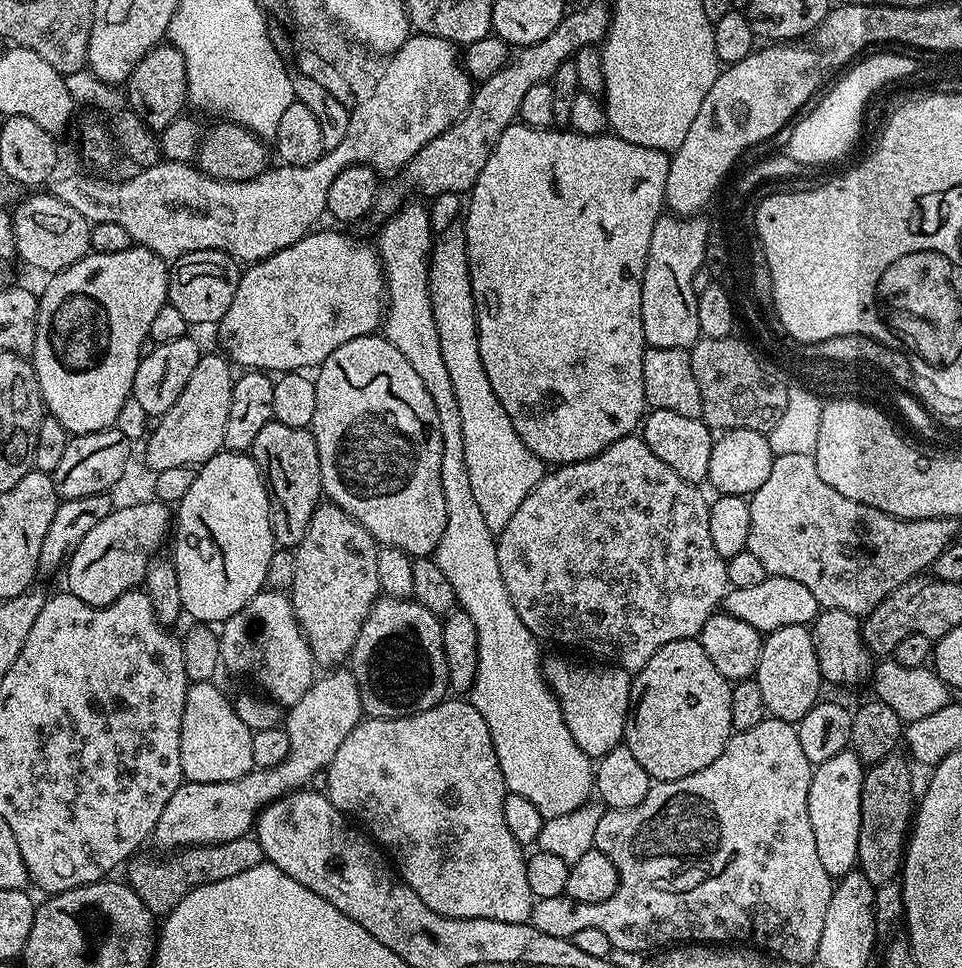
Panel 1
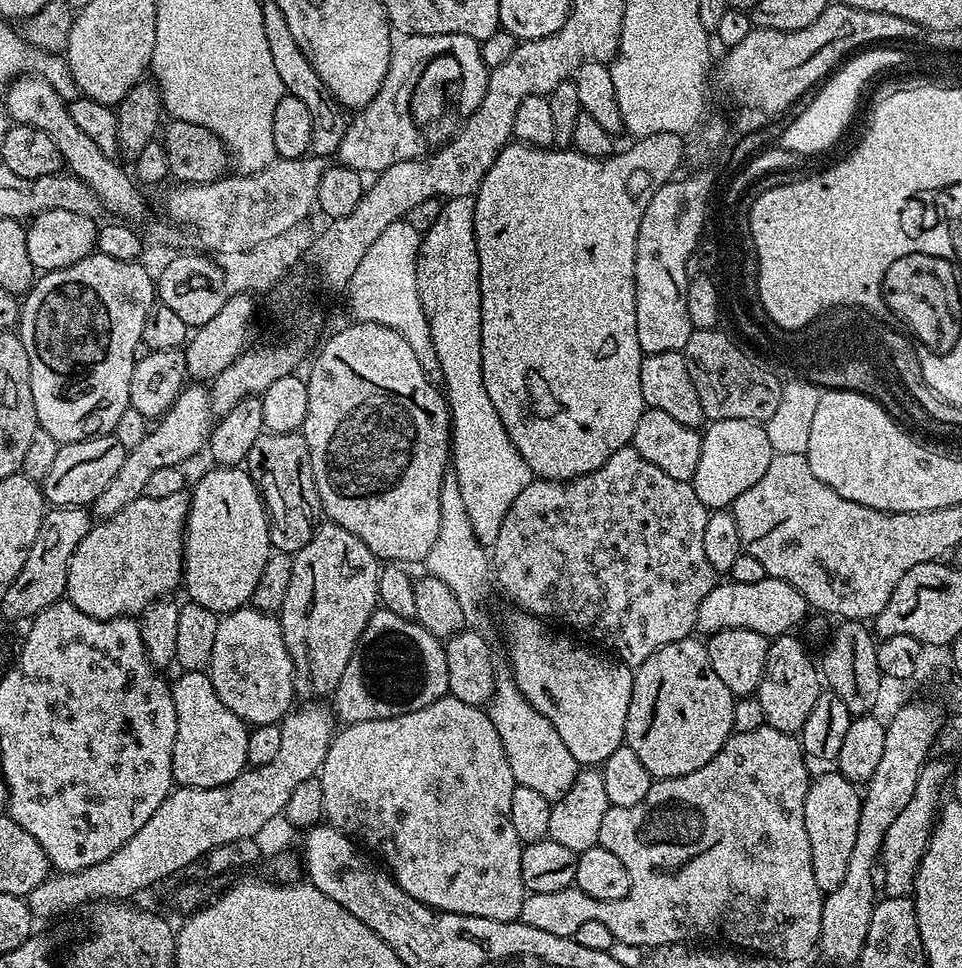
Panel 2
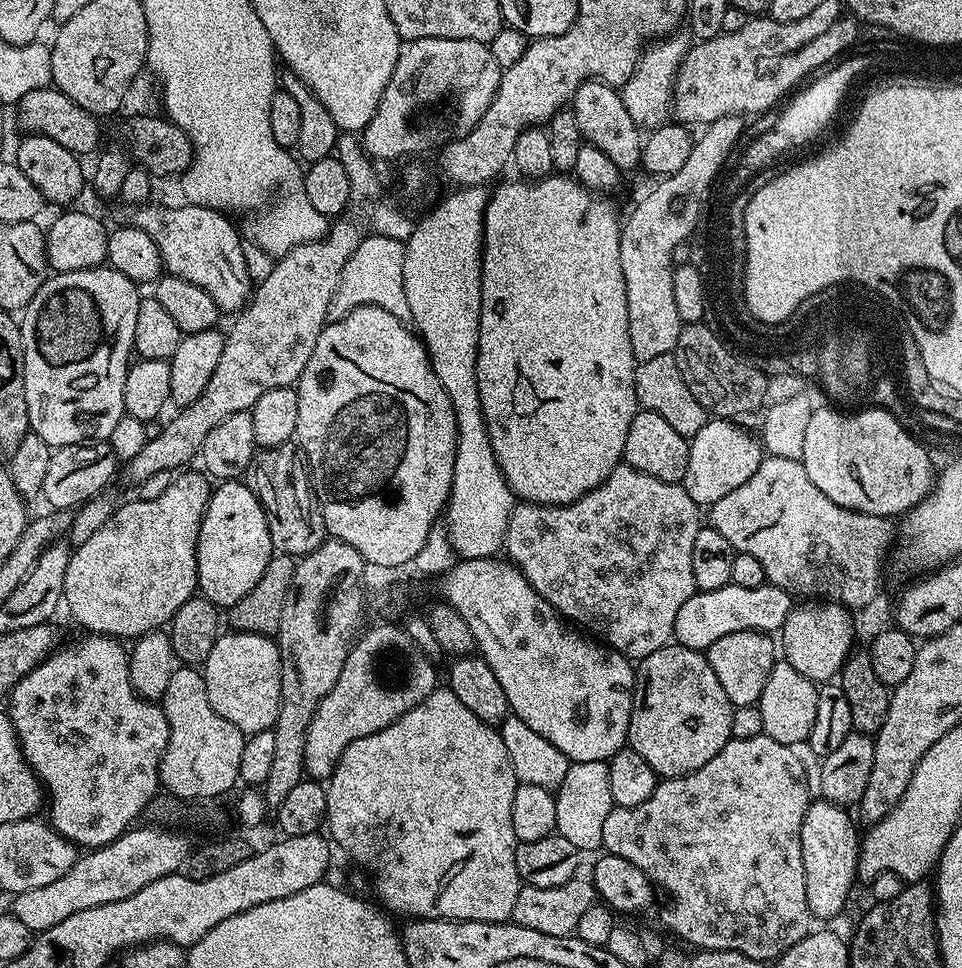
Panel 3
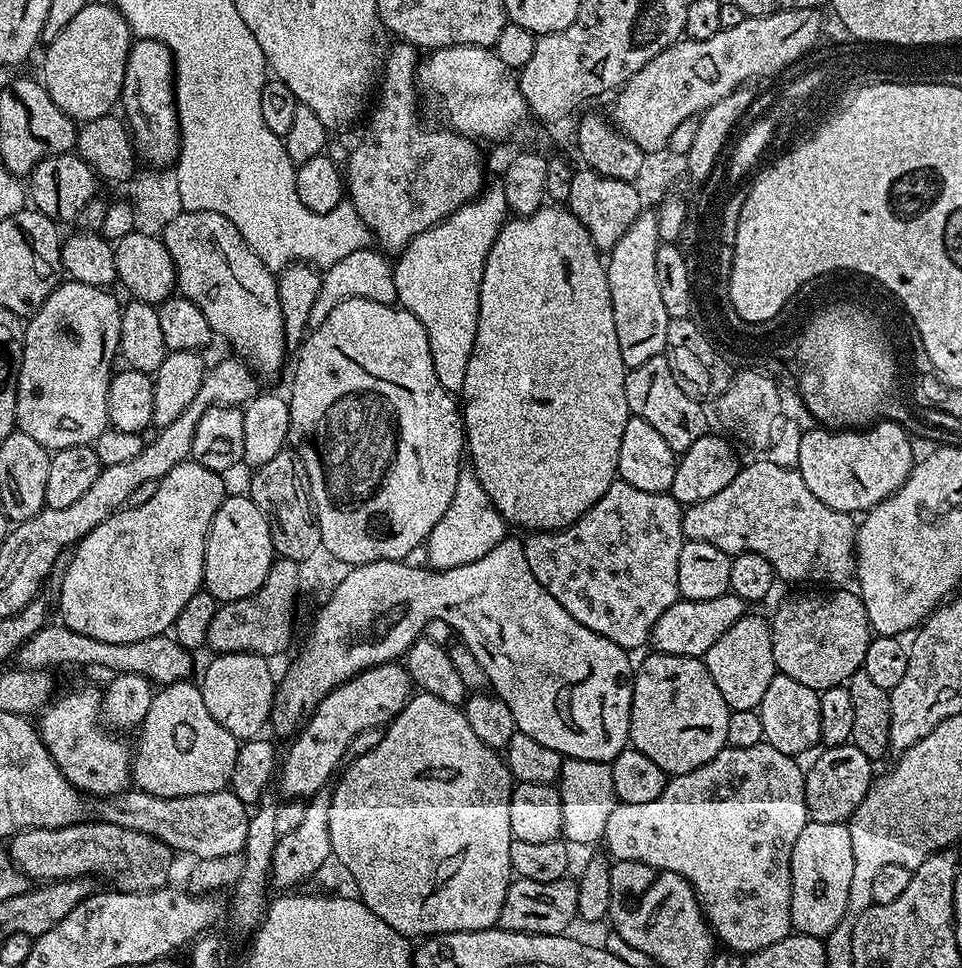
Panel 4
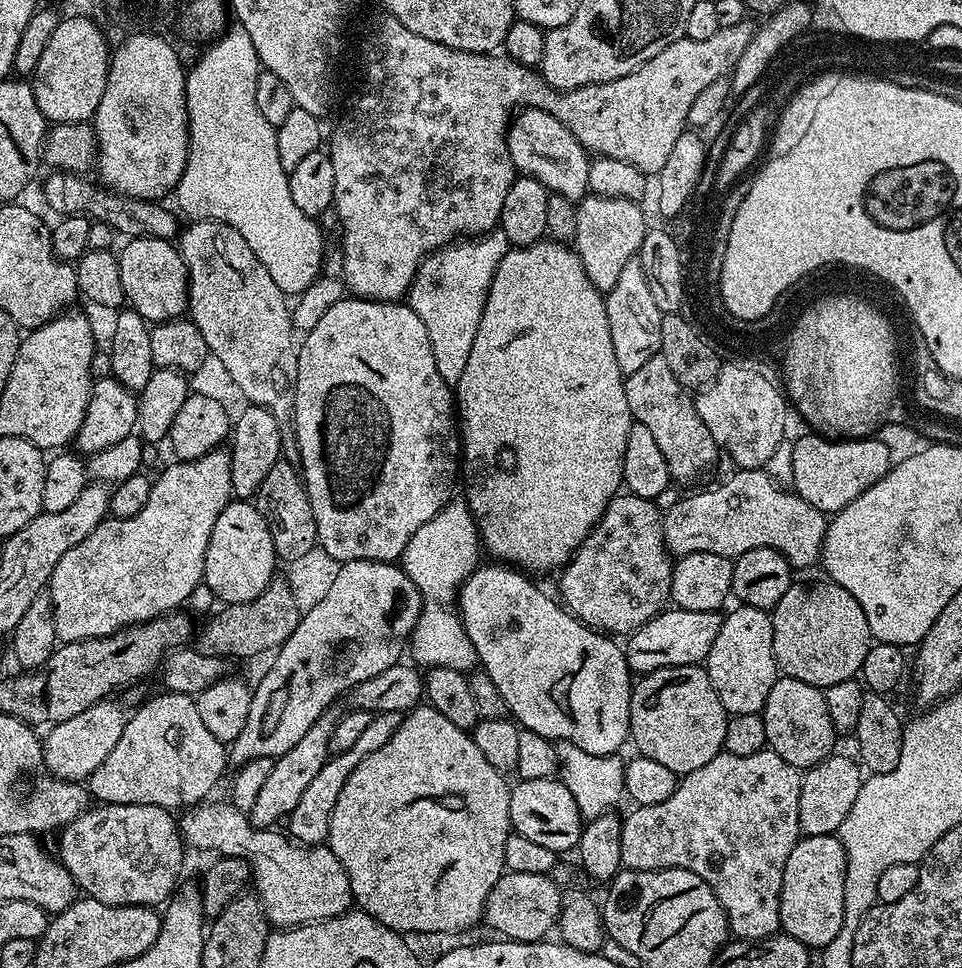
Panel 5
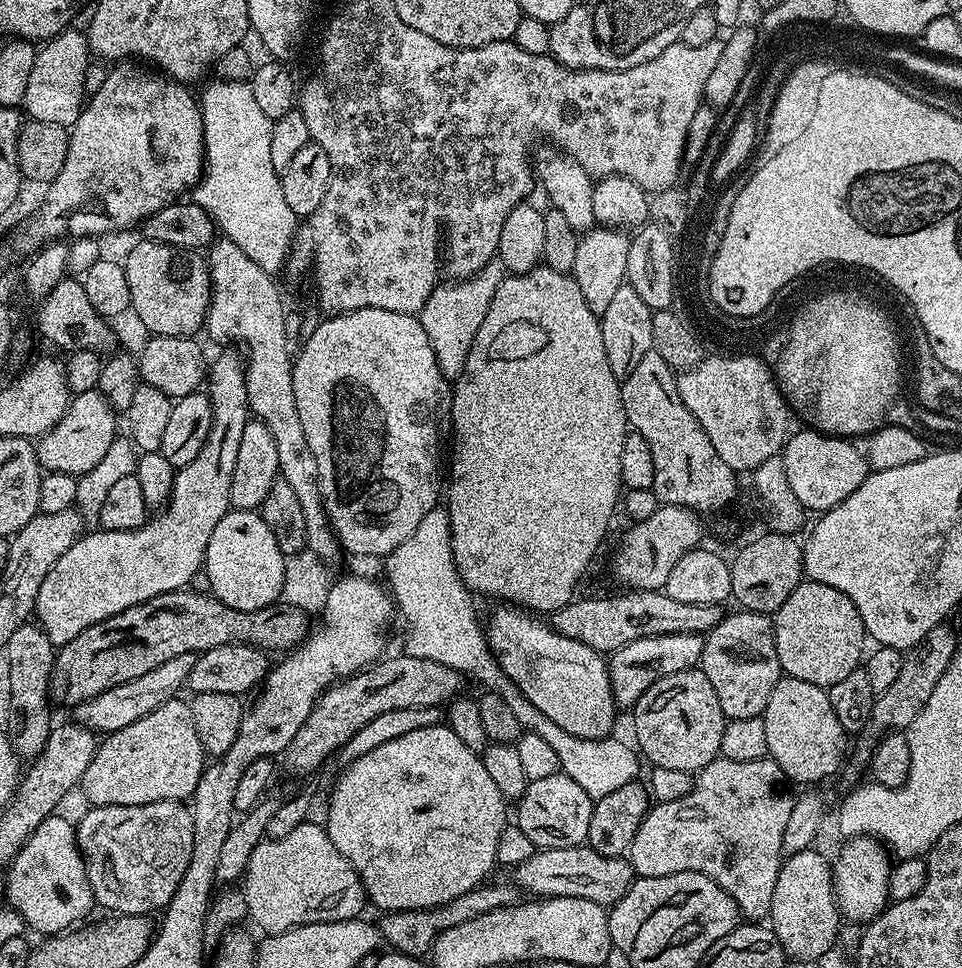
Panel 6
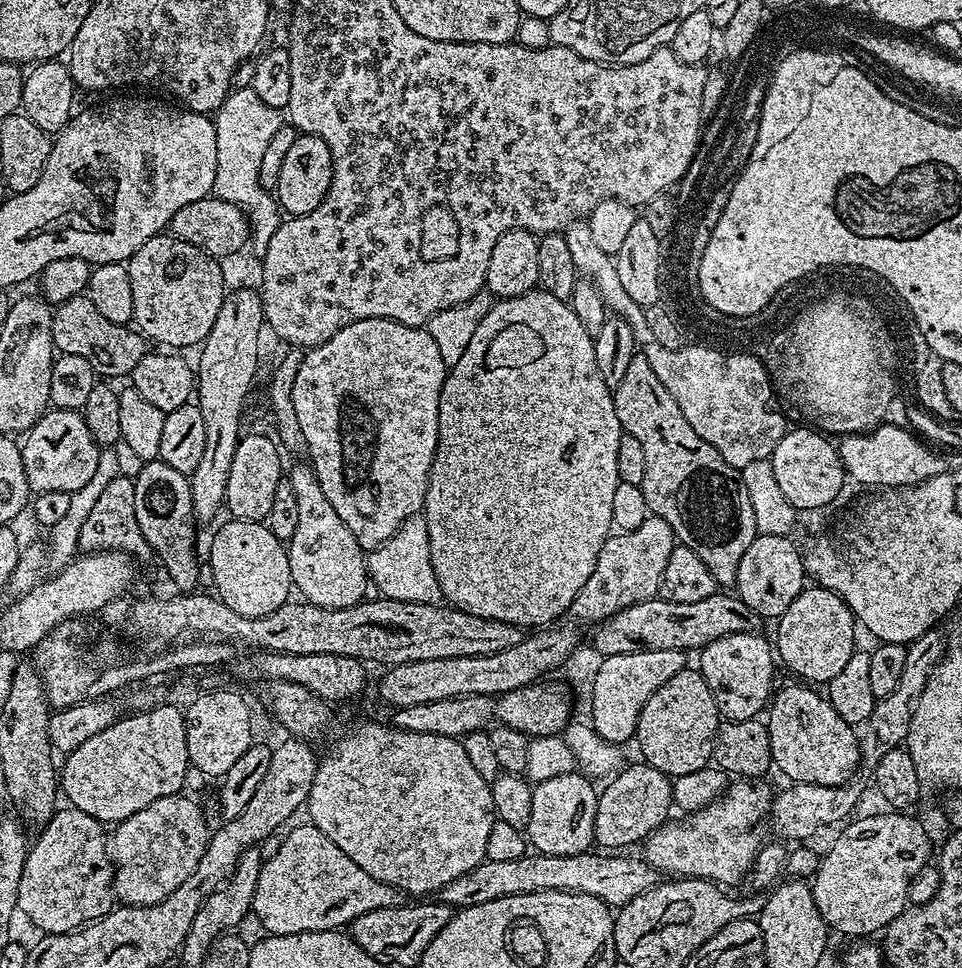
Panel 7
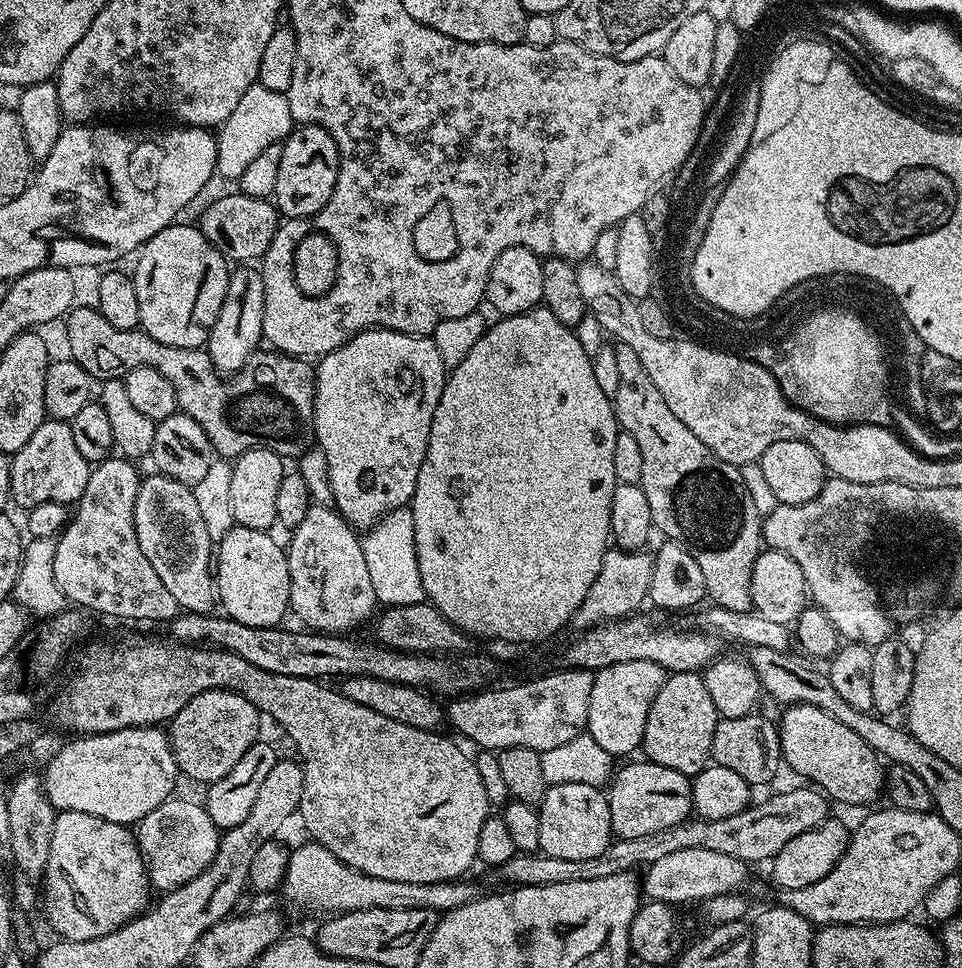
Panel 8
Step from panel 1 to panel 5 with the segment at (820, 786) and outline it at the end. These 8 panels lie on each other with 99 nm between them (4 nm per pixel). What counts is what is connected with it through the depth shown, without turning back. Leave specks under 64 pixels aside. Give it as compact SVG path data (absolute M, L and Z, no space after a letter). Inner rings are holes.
M839 835L804 836L796 841L790 858L786 858L786 870L782 870L780 927L783 935L798 938L810 950L829 944L834 934L842 930L847 869L848 856Z

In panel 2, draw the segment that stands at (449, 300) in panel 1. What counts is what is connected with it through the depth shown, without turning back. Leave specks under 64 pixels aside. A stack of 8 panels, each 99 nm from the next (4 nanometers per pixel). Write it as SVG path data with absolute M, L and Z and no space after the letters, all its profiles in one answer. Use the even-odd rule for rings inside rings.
M472 196L443 201L434 226L422 234L416 265L418 298L430 324L430 338L434 338L438 366L442 368L442 391L452 417L450 468L458 478L474 534L481 544L491 546L498 538L506 510L534 477L510 442L510 434L506 434L498 410L486 394L486 382L482 382L482 294L474 238L475 205Z

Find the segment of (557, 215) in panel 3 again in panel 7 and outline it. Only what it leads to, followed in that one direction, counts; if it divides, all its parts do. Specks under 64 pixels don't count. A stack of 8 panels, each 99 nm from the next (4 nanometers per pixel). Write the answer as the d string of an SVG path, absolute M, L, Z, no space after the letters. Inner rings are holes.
M533 290L518 298L497 299L486 318L478 322L478 330L474 330L474 338L470 338L470 346L466 346L462 358L449 367L438 402L438 446L422 514L426 518L440 595L451 607L478 618L494 618L498 622L510 622L532 630L559 621L570 602L578 598L578 590L582 590L590 574L594 574L594 562L598 562L598 554L614 528L613 499L620 484L618 442L622 435L618 414L614 410L613 389L608 388L606 382L602 382L602 374L598 374L595 345L594 336L579 321L569 301L543 290Z

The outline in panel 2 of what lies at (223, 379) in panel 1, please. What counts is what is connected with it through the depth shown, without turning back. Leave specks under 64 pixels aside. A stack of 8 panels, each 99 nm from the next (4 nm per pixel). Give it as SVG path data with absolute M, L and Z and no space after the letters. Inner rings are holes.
M200 382L189 383L168 407L168 411L155 421L154 427L146 434L146 438L142 438L141 444L125 451L124 461L118 469L118 474L110 478L106 490L102 490L102 494L98 494L98 498L90 505L93 517L108 520L114 514L118 514L118 510L126 510L130 502L144 495L147 480L161 466L183 465L184 460L198 455L199 452L203 453L208 437L212 435L213 427L214 417L208 388Z

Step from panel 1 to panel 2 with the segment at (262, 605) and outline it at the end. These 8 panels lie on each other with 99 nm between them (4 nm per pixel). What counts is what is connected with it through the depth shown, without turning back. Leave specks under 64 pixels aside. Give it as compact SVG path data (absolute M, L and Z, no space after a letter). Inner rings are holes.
M251 606L237 608L235 612L221 615L219 617L217 633L214 639L213 654L210 655L210 662L206 671L209 678L214 682L214 690L218 694L218 698L222 698L222 702L226 702L226 706L230 706L230 710L234 710L234 714L238 714L238 718L242 718L245 724L249 726L255 726L257 724L279 724L289 712L293 711L294 697L296 695L296 691L294 690L294 678L296 677L296 671L292 665L290 650L286 650L286 638L282 638L282 626L275 615L260 612L258 609Z

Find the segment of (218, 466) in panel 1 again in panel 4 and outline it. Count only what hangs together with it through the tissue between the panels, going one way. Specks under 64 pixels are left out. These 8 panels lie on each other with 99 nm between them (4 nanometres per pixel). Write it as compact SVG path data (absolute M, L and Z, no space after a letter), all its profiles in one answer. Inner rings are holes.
M229 495L218 506L218 514L214 514L212 525L208 531L208 541L204 551L203 587L218 602L246 598L266 582L266 574L274 559L270 526L254 506L252 497Z

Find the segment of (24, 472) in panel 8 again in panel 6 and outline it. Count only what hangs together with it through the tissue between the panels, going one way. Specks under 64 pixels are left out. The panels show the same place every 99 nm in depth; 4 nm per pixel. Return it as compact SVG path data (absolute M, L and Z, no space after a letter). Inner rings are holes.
M96 388L77 392L68 401L68 408L62 418L56 420L53 426L43 436L35 441L36 457L44 472L61 472L80 477L91 470L114 442L118 435L116 429L117 413L112 411L106 398Z

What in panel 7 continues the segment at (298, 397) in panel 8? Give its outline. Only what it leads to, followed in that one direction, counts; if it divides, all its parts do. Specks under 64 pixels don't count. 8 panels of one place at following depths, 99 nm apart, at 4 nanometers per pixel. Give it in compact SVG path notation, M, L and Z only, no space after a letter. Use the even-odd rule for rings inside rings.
M86 294L55 305L52 314L52 346L57 353L86 358L95 375L100 378L127 377L150 350L149 341L135 327L109 322Z

